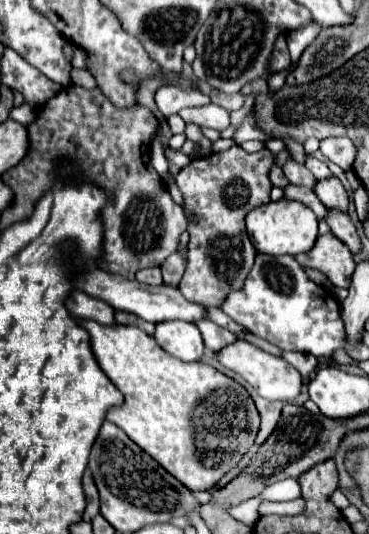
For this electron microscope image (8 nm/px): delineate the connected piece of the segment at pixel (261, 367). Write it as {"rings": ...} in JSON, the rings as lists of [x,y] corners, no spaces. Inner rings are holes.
{"rings":[[[235,341],[229,347],[223,347],[221,351],[217,351],[215,359],[223,367],[241,375],[261,397],[265,397],[269,401],[287,401],[287,403],[291,403],[301,393],[301,375],[293,365],[289,365],[283,357],[275,357],[275,355],[271,355],[271,353],[251,345],[247,341]]]}

